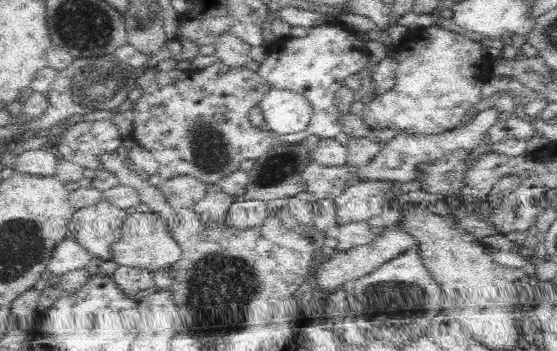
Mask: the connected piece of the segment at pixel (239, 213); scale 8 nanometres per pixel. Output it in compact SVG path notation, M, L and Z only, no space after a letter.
M240 201L228 207L224 222L232 230L245 231L269 219L273 215L268 211L266 202Z

